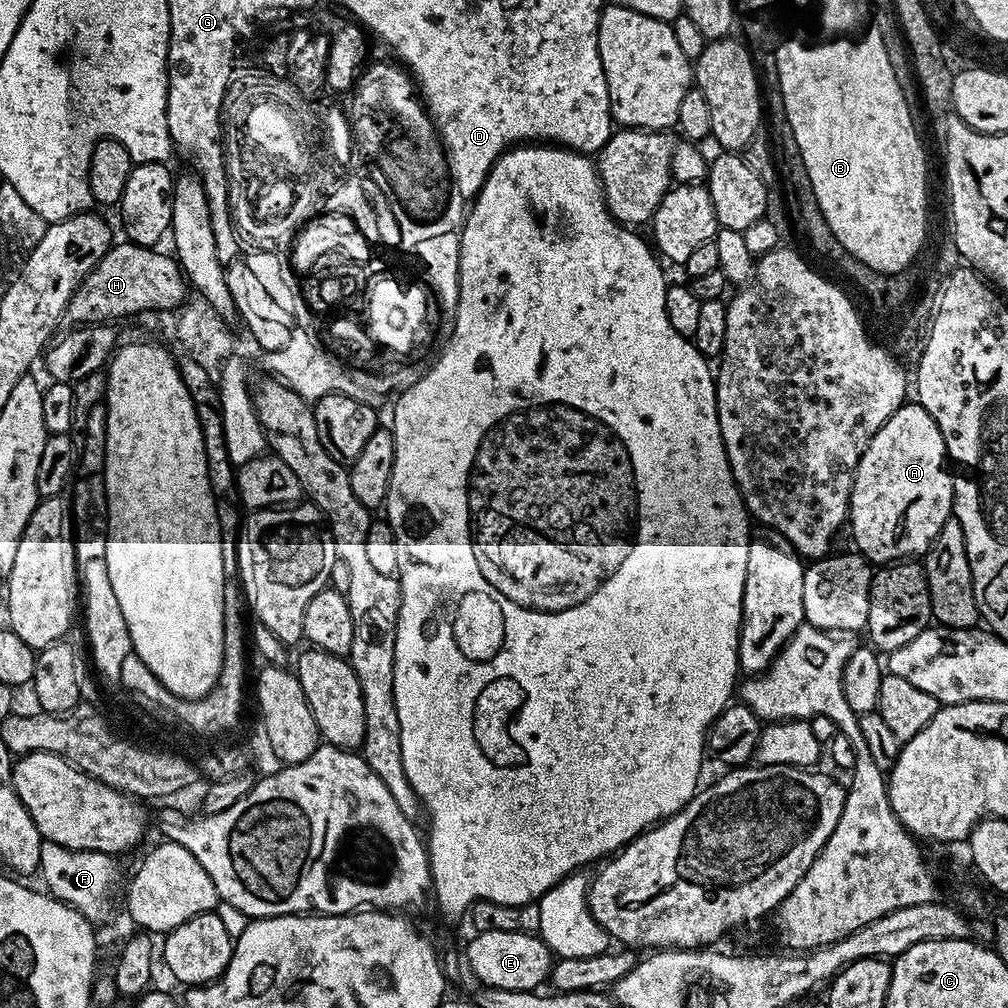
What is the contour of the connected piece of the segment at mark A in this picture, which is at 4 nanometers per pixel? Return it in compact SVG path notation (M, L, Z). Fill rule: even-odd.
M905 402L901 404L900 409L874 434L874 438L870 438L870 446L866 446L866 450L862 454L862 458L858 462L856 472L854 473L846 524L849 529L852 527L852 540L856 543L854 545L855 551L876 566L887 566L893 562L907 561L909 558L923 557L924 553L931 548L932 543L936 541L936 536L942 530L942 526L953 515L952 477L953 473L950 471L948 451L944 445L942 434L934 422L934 418L930 418L928 411L918 402Z

